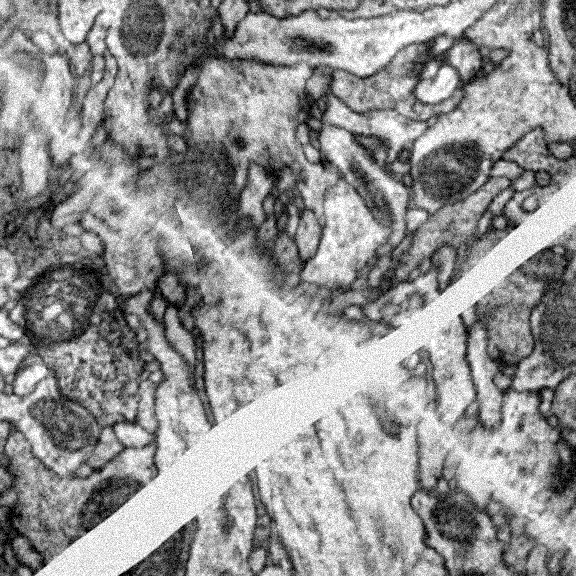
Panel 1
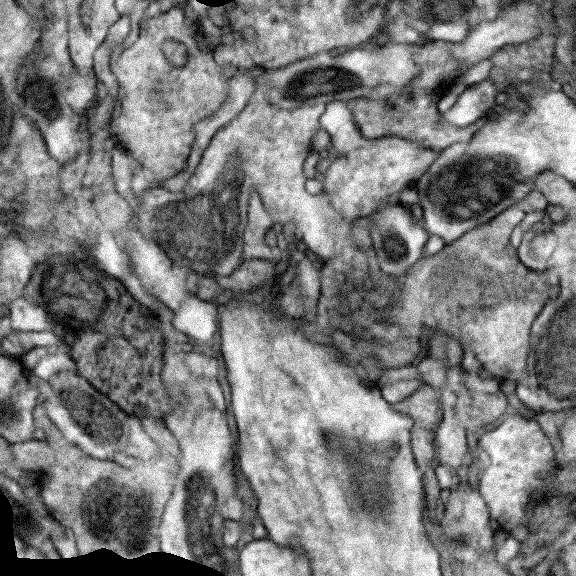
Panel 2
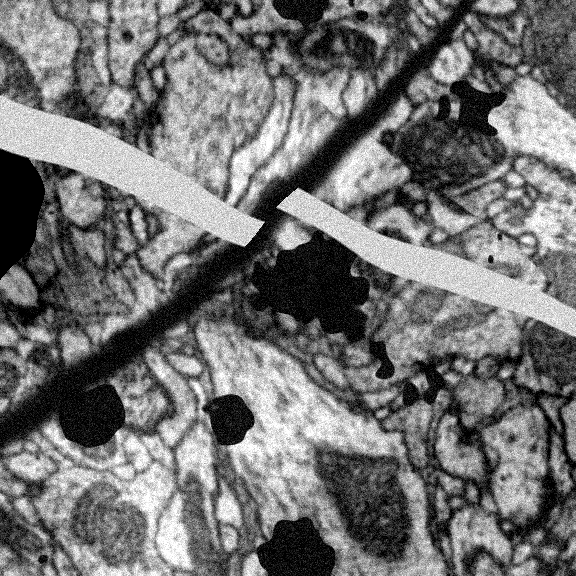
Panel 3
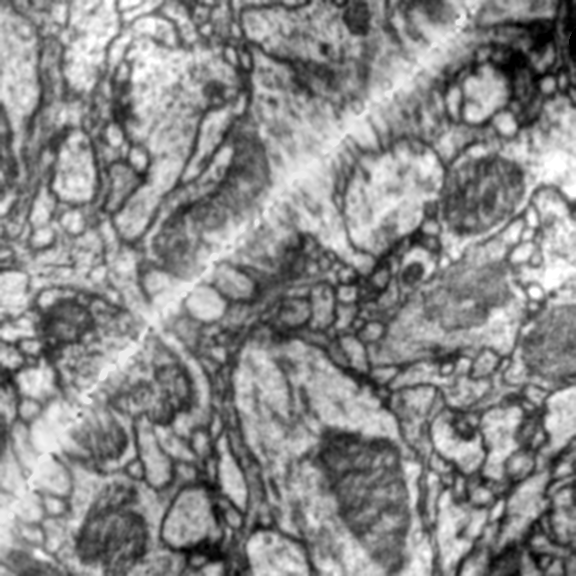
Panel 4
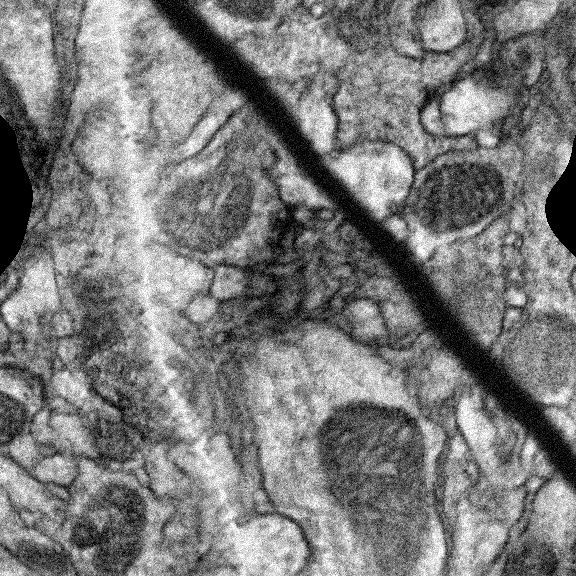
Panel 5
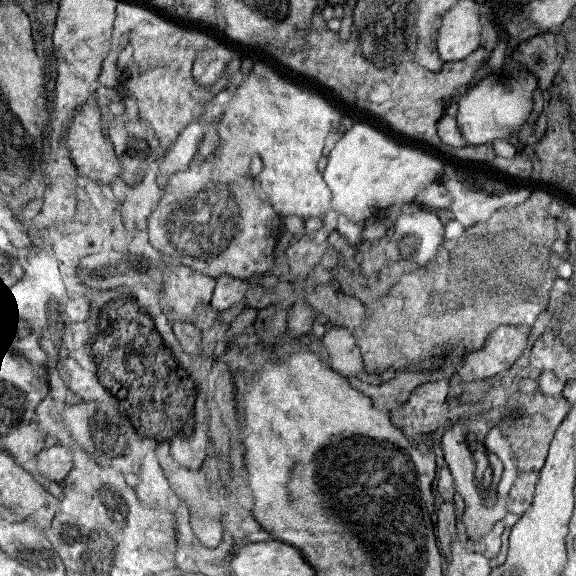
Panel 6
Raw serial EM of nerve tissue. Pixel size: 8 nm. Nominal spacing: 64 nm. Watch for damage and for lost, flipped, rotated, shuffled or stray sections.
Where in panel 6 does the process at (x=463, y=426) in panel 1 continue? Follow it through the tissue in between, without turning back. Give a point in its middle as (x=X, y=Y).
(x=467, y=575)

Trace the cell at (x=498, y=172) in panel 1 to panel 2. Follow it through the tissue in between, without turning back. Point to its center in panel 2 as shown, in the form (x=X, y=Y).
(x=533, y=203)

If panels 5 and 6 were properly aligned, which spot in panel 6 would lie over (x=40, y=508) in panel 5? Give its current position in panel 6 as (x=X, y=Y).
(x=31, y=504)

